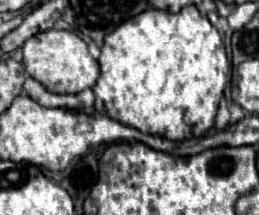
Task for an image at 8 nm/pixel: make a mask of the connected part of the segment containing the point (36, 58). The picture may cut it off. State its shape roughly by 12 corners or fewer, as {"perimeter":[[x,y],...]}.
{"perimeter":[[71,31],[23,45],[27,73],[53,93],[79,93],[99,63]]}

